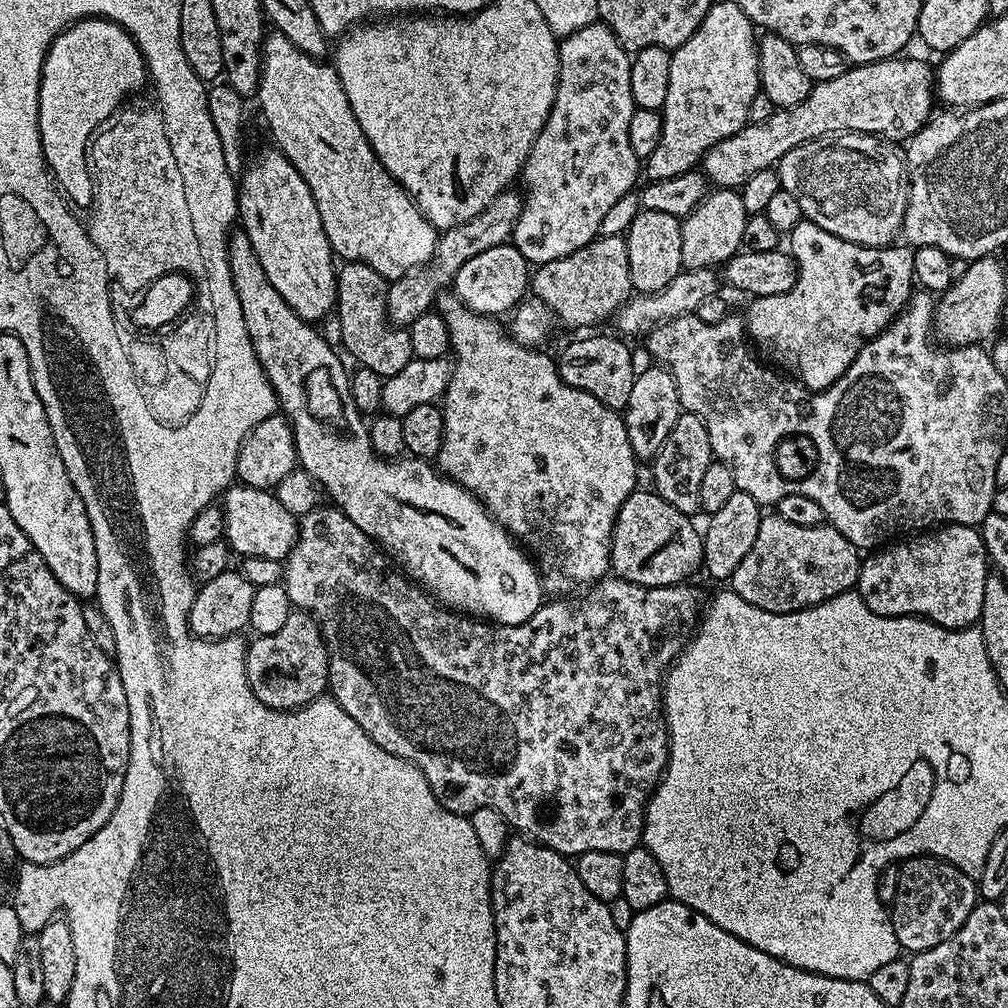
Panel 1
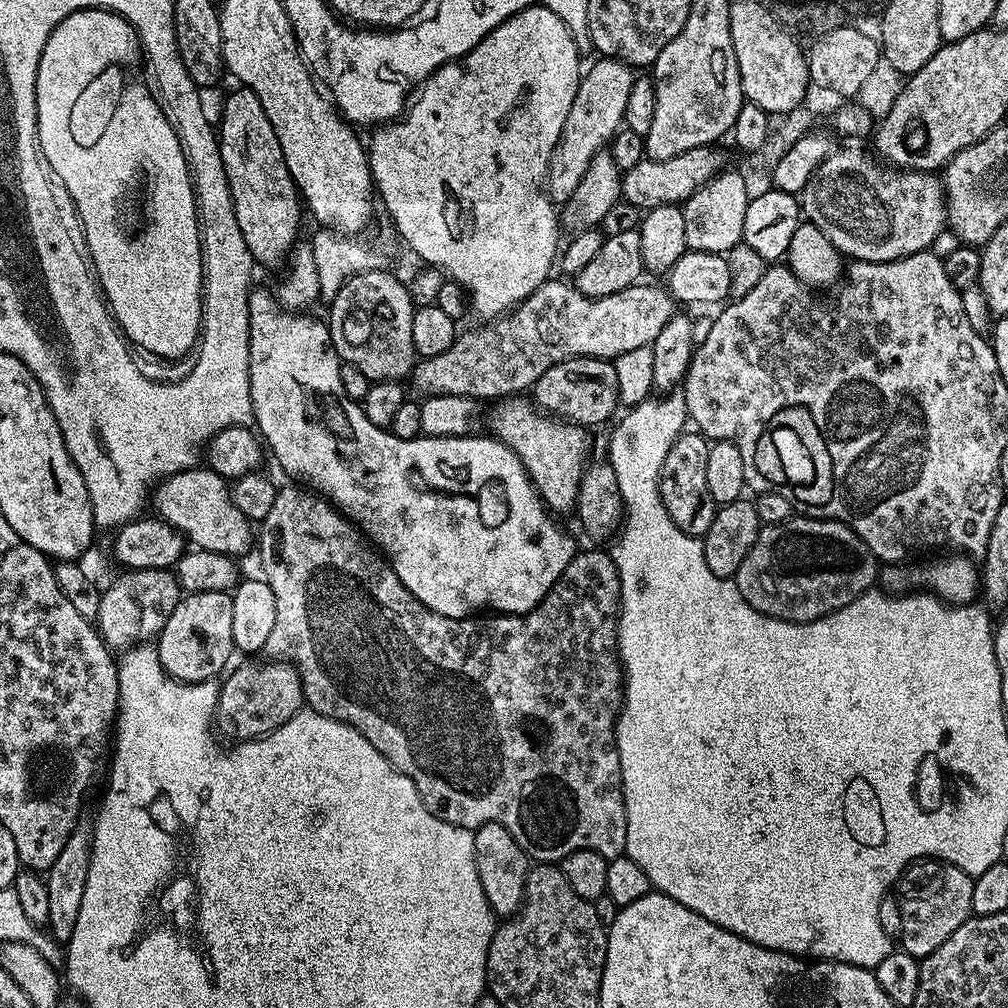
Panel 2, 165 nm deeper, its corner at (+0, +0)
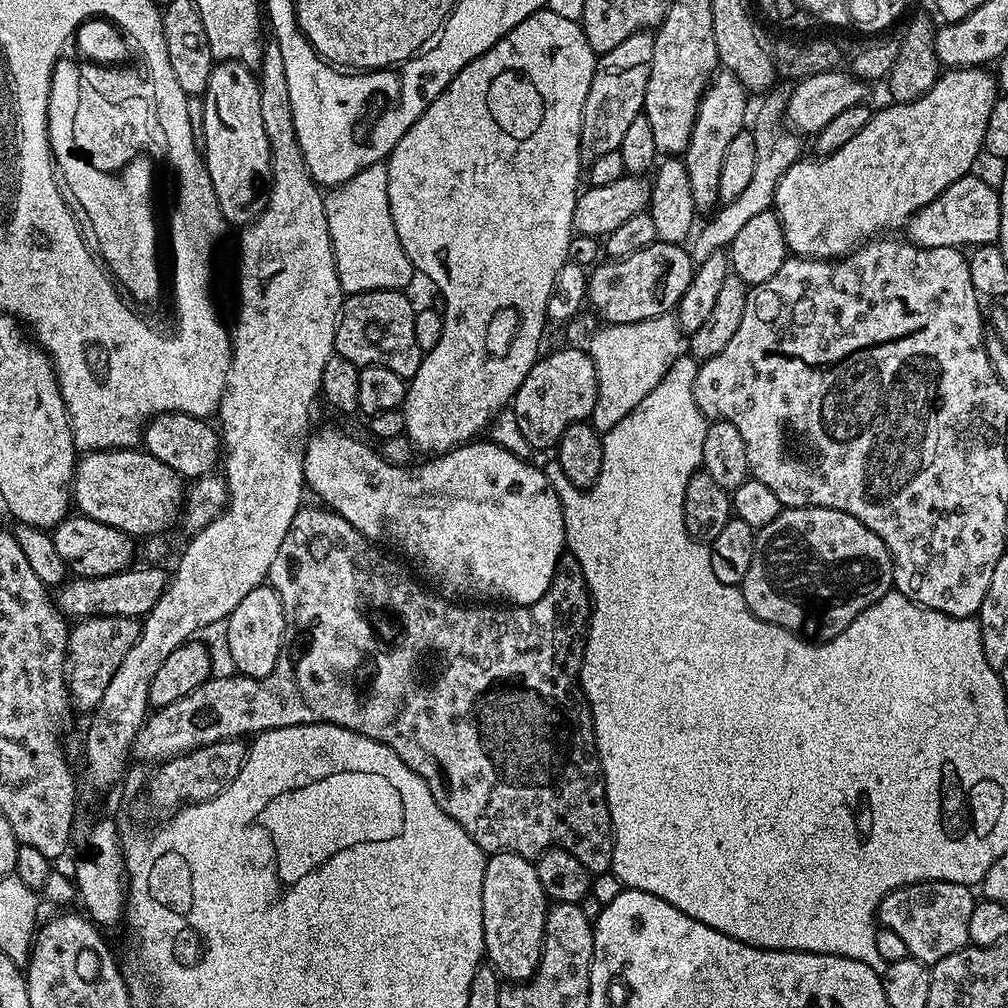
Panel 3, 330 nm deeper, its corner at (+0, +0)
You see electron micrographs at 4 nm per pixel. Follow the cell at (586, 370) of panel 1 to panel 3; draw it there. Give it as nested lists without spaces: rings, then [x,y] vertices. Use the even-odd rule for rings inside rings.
[[[583,347],[560,348],[557,352],[541,355],[535,366],[522,378],[522,386],[518,386],[515,396],[512,397],[510,412],[516,415],[516,428],[520,436],[532,448],[548,448],[559,444],[566,426],[583,424],[589,419],[594,410],[594,402],[598,398],[598,374],[594,370],[592,357]]]

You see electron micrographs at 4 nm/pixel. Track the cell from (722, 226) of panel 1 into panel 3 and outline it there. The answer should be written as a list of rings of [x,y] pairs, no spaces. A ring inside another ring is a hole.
[[[723,70],[713,75],[708,88],[702,94],[690,142],[682,153],[686,174],[690,174],[690,194],[694,194],[697,213],[704,214],[712,203],[717,203],[718,178],[722,178],[722,157],[725,156],[734,134],[745,131],[744,115],[748,116],[750,112],[748,100],[749,93],[744,91],[738,78]]]

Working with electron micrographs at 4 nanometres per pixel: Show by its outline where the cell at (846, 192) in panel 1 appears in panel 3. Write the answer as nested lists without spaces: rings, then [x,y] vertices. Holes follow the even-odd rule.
[[[969,174],[958,178],[934,202],[922,206],[909,218],[906,231],[911,243],[919,244],[921,248],[958,248],[964,244],[995,244],[1000,239],[1000,194],[977,174]]]

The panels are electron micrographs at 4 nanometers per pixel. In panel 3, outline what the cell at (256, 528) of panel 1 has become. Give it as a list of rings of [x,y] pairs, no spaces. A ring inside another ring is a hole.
[[[109,448],[89,452],[79,457],[72,477],[72,498],[79,515],[88,516],[94,522],[114,526],[127,536],[139,538],[143,532],[164,532],[175,520],[179,521],[184,507],[186,480],[166,462],[158,462],[147,450],[136,448]]]

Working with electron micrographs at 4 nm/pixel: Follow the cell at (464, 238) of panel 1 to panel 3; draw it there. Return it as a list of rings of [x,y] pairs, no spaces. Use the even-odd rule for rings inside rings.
[[[651,31],[635,32],[626,38],[614,50],[603,53],[596,65],[596,73],[590,82],[590,94],[586,94],[586,106],[582,106],[582,134],[580,135],[581,161],[591,162],[601,158],[602,154],[619,149],[622,137],[630,127],[630,122],[638,118],[644,111],[646,98],[646,82],[650,78],[650,66],[654,58],[655,35]]]

